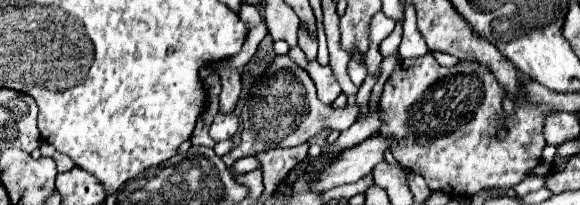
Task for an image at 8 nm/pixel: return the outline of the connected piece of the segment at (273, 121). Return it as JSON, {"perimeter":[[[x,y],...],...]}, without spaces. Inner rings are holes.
{"perimeter":[[[277,56],[275,62],[267,68],[263,78],[251,88],[245,106],[241,108],[241,120],[243,120],[243,140],[237,148],[233,148],[229,154],[223,156],[223,162],[231,166],[237,158],[253,156],[261,150],[271,150],[275,146],[279,148],[291,148],[307,142],[321,130],[345,130],[349,128],[357,116],[359,116],[359,104],[345,106],[345,108],[331,108],[323,104],[317,98],[315,84],[307,76],[307,72],[297,66],[289,56]]]}

